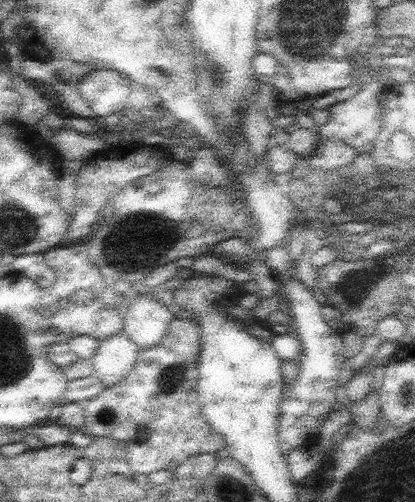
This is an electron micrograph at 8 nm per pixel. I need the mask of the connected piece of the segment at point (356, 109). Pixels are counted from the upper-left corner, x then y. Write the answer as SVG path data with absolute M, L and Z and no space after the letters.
M369 80L367 86L363 86L353 98L347 98L343 102L337 102L329 108L325 108L329 112L329 120L323 126L317 126L319 132L319 142L327 142L327 140L341 140L347 146L353 146L359 154L369 154L373 150L375 138L379 134L379 126L381 126L381 102L379 100L379 92L385 86L381 84L381 80Z

